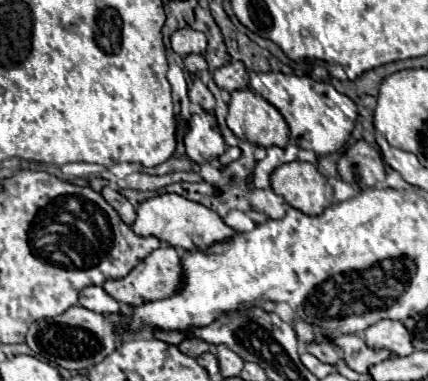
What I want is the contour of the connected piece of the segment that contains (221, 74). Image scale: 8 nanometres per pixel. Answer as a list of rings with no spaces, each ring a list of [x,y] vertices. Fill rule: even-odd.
[[[230,62],[214,71],[214,81],[220,89],[226,89],[228,93],[232,93],[236,89],[246,89],[248,80],[246,75],[244,77],[244,72],[246,72],[246,68],[242,62]]]

